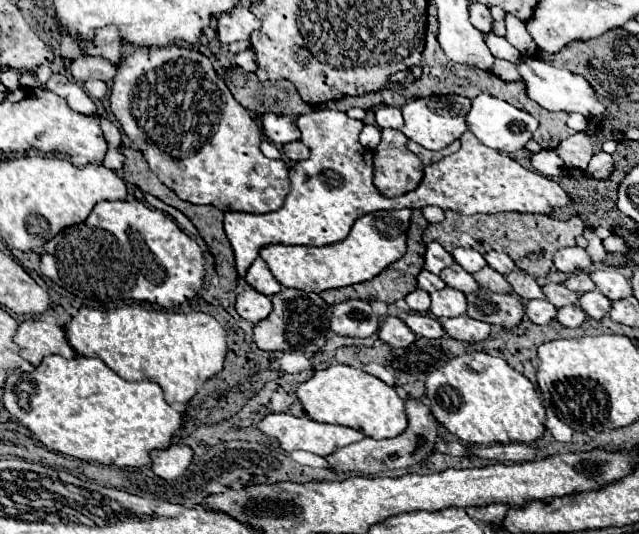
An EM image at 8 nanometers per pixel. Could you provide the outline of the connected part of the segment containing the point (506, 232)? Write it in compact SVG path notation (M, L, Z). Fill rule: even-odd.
M453 210L445 212L445 220L429 224L423 232L423 242L439 242L447 252L457 246L473 248L482 254L489 250L503 250L513 258L513 262L535 278L543 278L553 268L553 254L565 246L575 246L575 238L585 232L585 222L581 216L571 216L569 220L557 220L545 214L519 214L519 212L499 212L499 214L473 214L463 216ZM539 254L539 258L529 258Z

